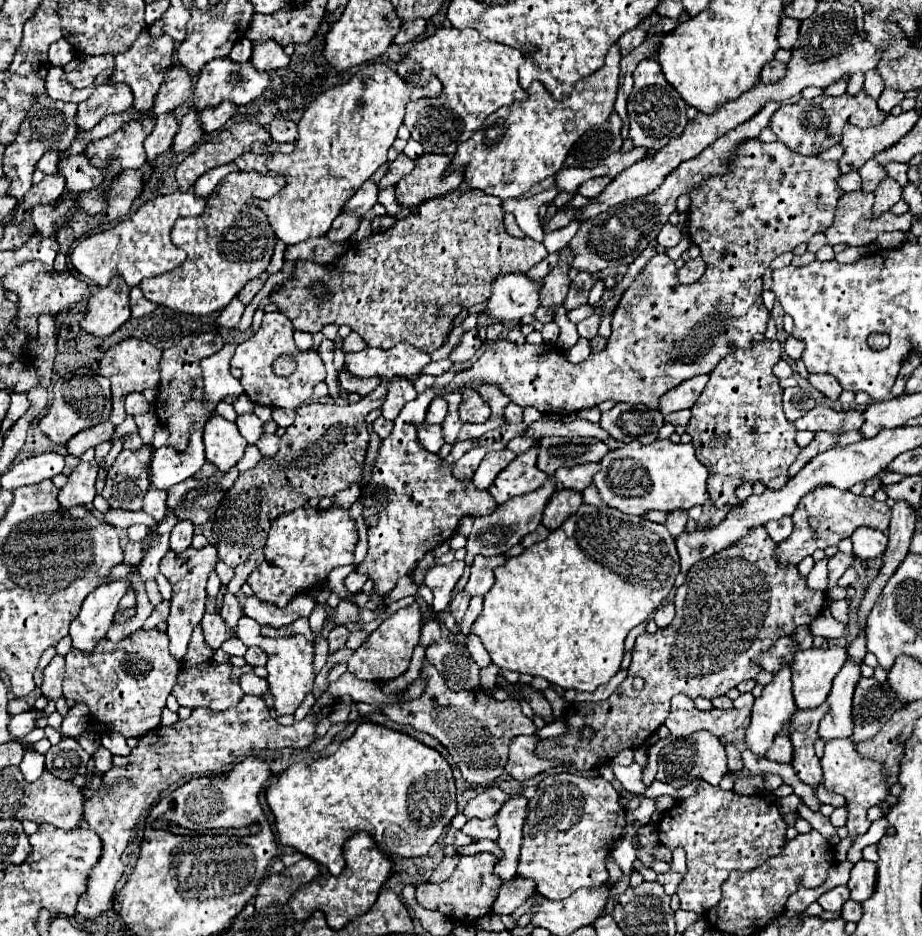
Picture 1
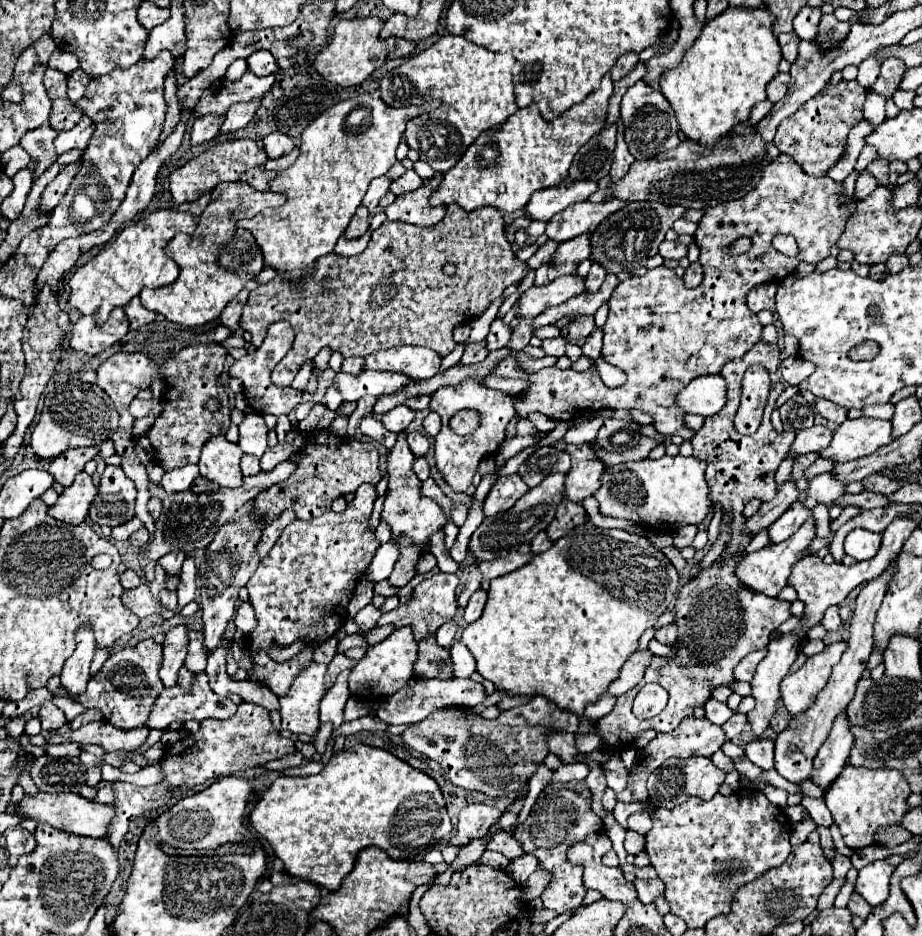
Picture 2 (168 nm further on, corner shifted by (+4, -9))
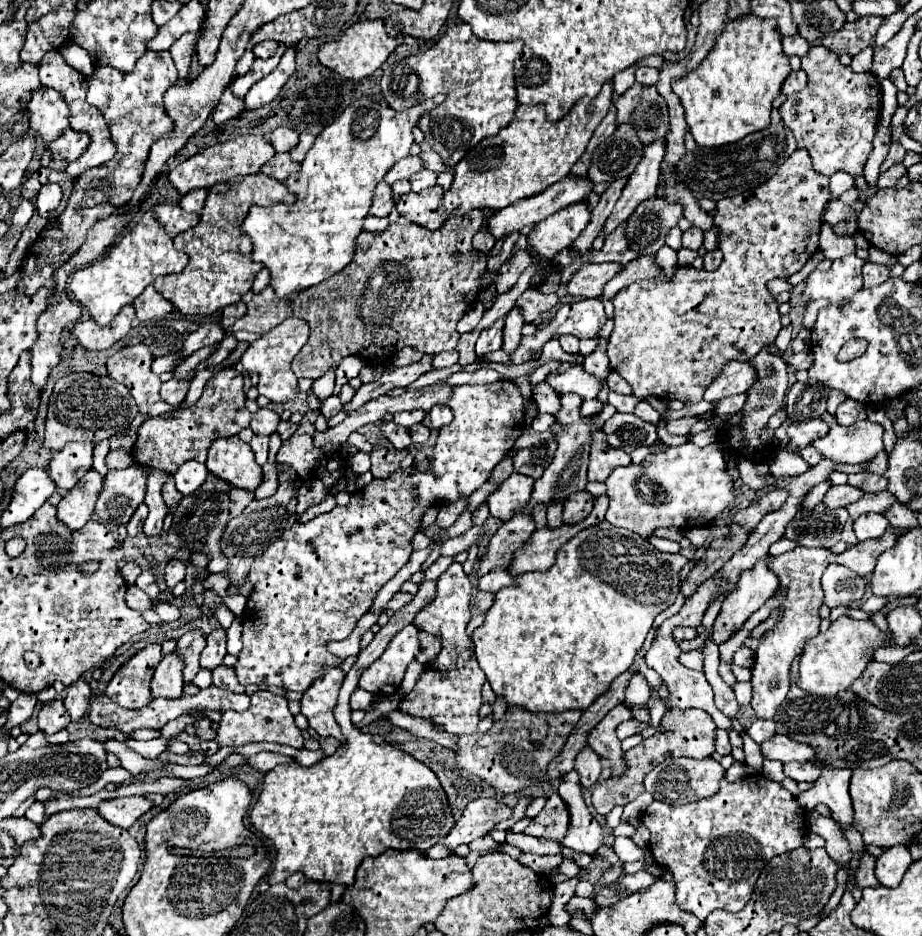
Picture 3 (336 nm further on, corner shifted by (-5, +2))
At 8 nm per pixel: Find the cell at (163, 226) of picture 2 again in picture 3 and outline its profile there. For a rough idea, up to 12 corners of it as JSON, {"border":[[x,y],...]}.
{"border":[[156,205],[74,271],[76,301],[108,325],[158,275],[180,273],[172,247],[198,213]]}

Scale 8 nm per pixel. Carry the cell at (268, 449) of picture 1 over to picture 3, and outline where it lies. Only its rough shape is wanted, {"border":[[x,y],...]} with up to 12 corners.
{"border":[[302,423],[282,441],[276,461],[288,463],[298,477],[324,457],[312,445],[316,429]]}

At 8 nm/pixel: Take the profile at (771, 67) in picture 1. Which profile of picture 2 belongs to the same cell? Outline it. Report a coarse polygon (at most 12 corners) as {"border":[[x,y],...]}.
{"border":[[777,74],[767,86],[773,104],[787,94],[789,74]]}

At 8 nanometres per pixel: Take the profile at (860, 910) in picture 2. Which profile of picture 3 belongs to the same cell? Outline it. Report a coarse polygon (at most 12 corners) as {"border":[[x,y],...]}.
{"border":[[864,851],[856,885],[860,889],[880,885],[874,875],[876,857]]}

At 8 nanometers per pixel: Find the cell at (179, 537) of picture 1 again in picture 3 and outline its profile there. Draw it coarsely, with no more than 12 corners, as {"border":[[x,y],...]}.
{"border":[[170,559],[166,585],[172,589],[186,577],[186,561]]}

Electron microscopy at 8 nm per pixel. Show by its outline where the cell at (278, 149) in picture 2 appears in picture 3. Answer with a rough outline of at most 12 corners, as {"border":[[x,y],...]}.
{"border":[[288,127],[270,133],[276,151],[292,151],[298,145],[298,133]]}

